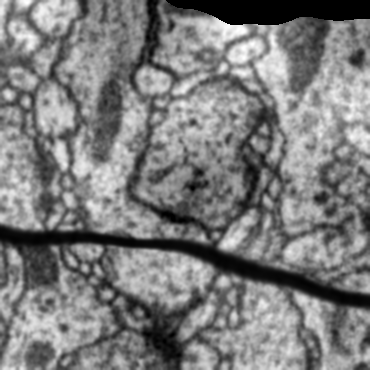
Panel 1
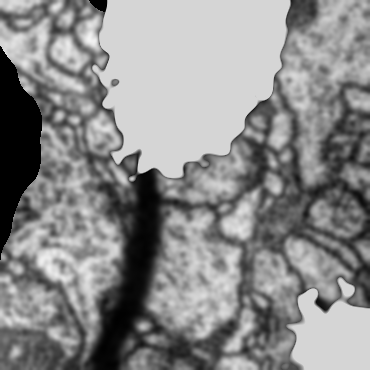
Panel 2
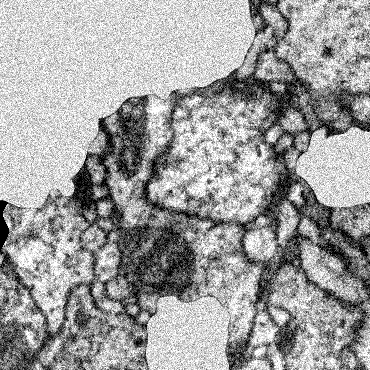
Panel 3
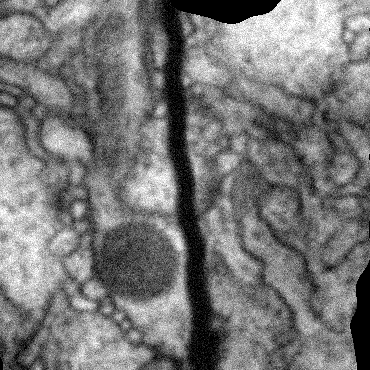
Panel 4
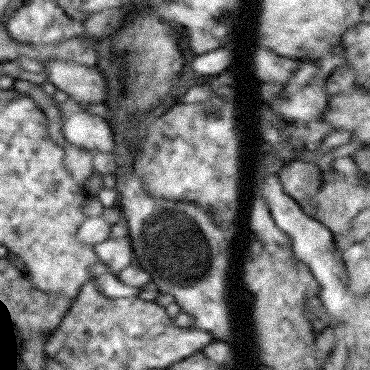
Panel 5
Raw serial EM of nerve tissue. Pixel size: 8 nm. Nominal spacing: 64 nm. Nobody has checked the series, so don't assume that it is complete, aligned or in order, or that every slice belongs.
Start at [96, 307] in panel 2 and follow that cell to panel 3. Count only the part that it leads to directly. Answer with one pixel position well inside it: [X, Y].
[35, 217]

